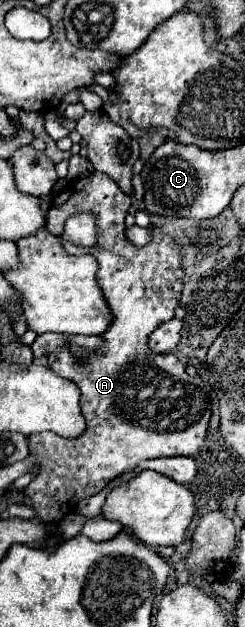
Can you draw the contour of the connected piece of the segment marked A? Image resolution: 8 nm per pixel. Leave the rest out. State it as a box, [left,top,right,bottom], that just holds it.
[23,173,211,525]

